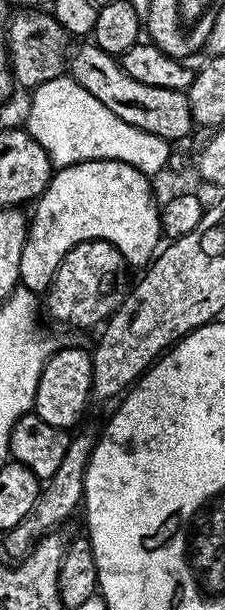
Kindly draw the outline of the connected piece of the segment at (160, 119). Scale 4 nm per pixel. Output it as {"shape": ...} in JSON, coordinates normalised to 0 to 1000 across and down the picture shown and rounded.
{"shape":[[[347,72],[333,82],[324,77],[320,87],[307,90],[307,125],[329,128],[338,138],[356,138],[378,149],[444,164],[467,177],[551,197],[551,202],[578,203],[591,210],[631,211],[649,218],[676,218],[680,223],[720,225],[729,231],[760,236],[787,234],[787,226],[836,225],[844,211],[867,211],[871,202],[844,182],[844,162],[813,149],[764,144],[676,144],[676,138],[622,138],[622,131],[587,131],[587,125],[569,125],[569,118],[551,118],[538,100],[511,90],[462,85],[440,75],[413,72],[364,74],[382,72]]]}

